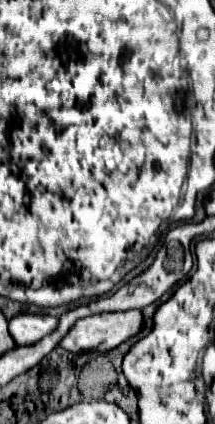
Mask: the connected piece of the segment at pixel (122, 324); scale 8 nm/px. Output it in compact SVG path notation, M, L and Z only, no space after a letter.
M113 311L97 313L91 317L79 319L69 333L61 339L61 347L71 353L85 351L111 351L129 337L141 331L141 311Z

